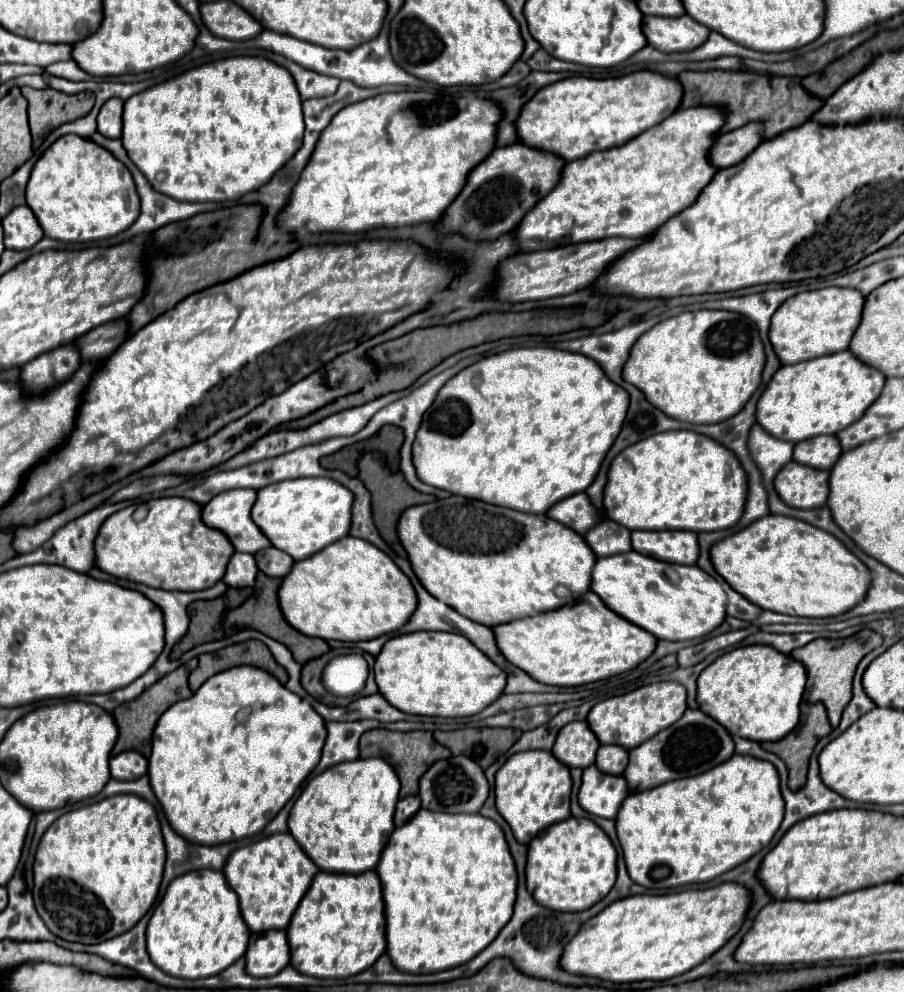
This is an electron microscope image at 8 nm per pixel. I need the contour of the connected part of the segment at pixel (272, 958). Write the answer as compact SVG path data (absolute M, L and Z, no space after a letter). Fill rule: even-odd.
M268 930L252 934L246 950L246 972L250 976L274 976L290 962L286 930Z

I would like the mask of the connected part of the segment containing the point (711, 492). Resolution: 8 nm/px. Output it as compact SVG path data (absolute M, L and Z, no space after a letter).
M690 430L660 432L624 448L610 462L608 482L604 486L604 512L610 520L628 530L726 530L740 520L744 502L746 486L740 462L736 462L736 458L718 442L708 442L708 438L700 438L700 434Z

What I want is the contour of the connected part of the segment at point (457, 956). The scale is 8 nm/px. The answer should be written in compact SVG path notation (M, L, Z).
M418 810L414 814L414 818L410 818L404 826L400 826L392 832L388 846L384 848L382 858L376 866L376 872L382 880L384 904L386 904L386 938L388 938L386 954L392 958L392 964L398 970L412 972L412 974L428 974L428 972L440 972L440 970L448 970L448 968L466 964L478 952L482 952L512 918L512 908L514 908L514 900L516 900L516 886L518 886L516 864L514 864L514 858L510 854L510 848L508 848L508 842L504 838L502 828L494 820L484 818L482 814L446 814L446 812Z

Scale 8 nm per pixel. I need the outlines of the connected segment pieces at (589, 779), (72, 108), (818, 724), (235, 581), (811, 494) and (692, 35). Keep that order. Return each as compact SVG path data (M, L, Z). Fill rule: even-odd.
M588 766L582 776L578 802L590 814L602 818L616 818L618 808L628 794L628 784L622 776L604 774L596 766Z
M30 86L22 88L24 98L28 100L28 116L34 144L38 146L44 136L48 136L56 126L86 116L94 106L92 92L64 94L52 88L34 90Z
M802 702L800 706L800 722L792 734L784 736L778 742L768 742L768 746L762 746L768 752L774 752L780 756L790 772L790 782L788 786L792 790L798 790L806 784L806 770L808 770L808 760L810 754L818 742L818 736L830 734L830 722L826 716L826 708L816 702L808 704Z
M236 552L236 554L232 554L232 558L228 562L222 582L232 588L246 588L246 586L254 586L256 574L258 574L258 570L256 570L254 556Z
M788 462L774 478L780 500L792 508L820 508L828 498L828 472Z
M688 14L678 18L660 18L660 16L644 16L642 30L650 46L660 52L684 52L694 50L708 38L710 30Z

